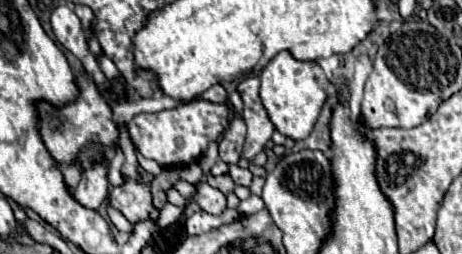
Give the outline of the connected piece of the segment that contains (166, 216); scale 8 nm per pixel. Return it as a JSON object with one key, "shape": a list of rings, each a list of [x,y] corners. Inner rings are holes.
{"shape":[[[166,203],[160,213],[160,226],[166,227],[175,223],[182,215],[182,211],[181,208]]]}

